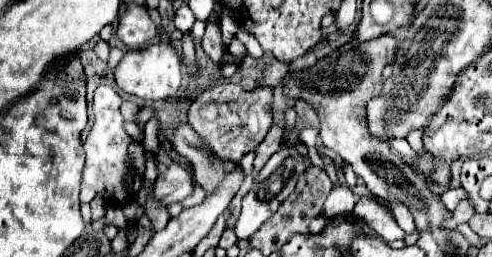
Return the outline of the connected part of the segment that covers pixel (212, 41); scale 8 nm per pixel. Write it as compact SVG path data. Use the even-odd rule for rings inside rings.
M207 21L207 31L203 37L203 49L213 59L213 63L221 65L221 59L225 57L225 49L221 43L221 31L219 31L219 25L215 25L211 21Z

